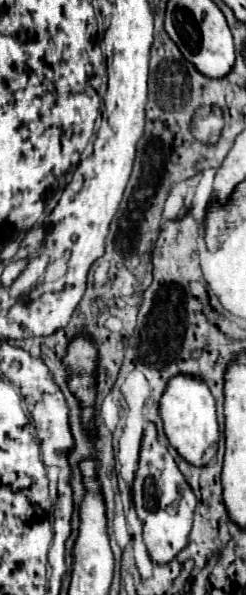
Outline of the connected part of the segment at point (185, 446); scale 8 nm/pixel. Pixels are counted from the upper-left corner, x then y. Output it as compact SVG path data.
M176 375L176 379L170 379L160 401L160 417L164 421L164 431L170 445L180 457L194 467L204 467L210 463L218 451L220 427L216 421L214 397L202 379L192 379L188 375Z

